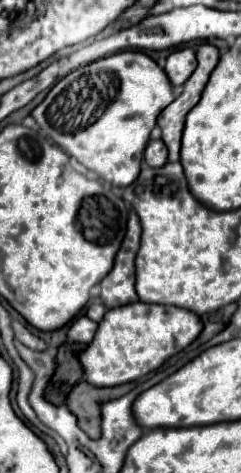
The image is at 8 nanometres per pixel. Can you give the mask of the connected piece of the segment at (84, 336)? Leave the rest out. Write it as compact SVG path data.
M80 314L80 316L76 316L76 318L72 320L72 324L70 324L70 328L68 328L68 334L66 334L66 336L68 336L70 340L74 340L74 342L88 344L88 342L94 338L96 328L98 328L98 324L96 324L96 322L92 322L88 316Z

